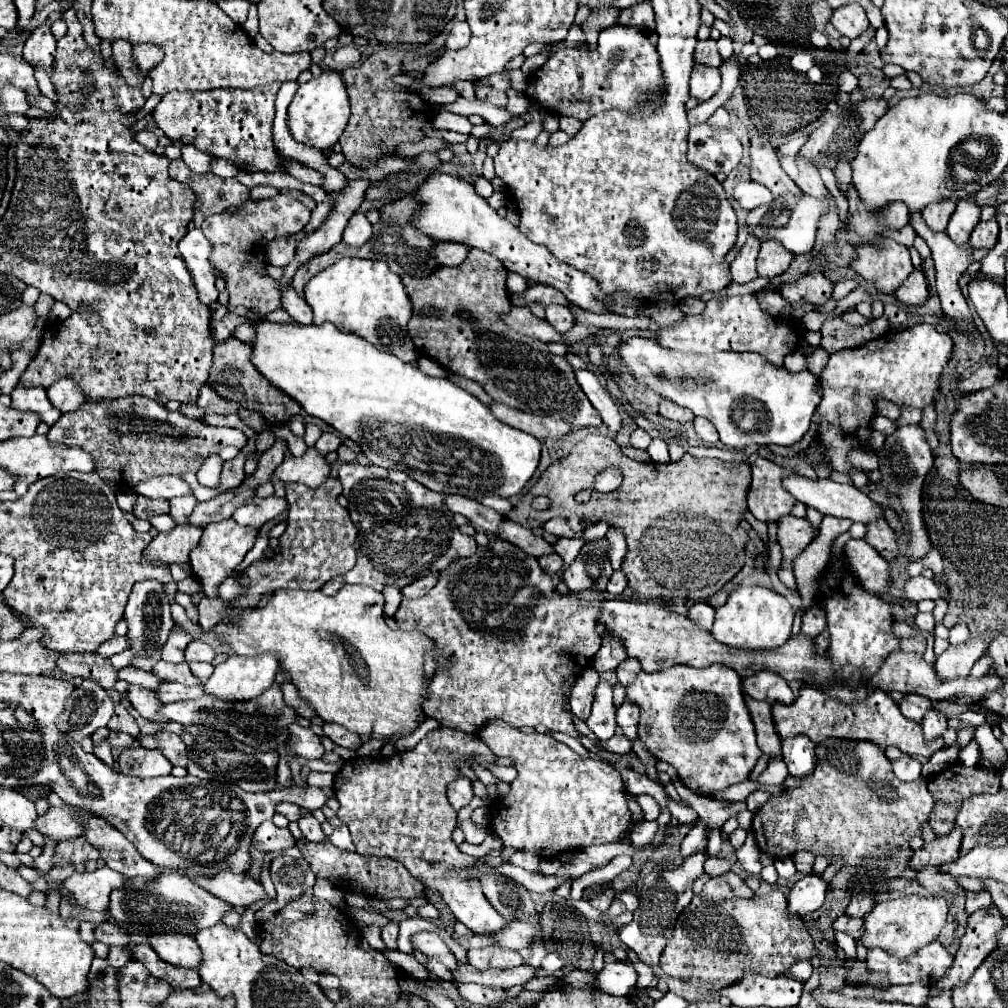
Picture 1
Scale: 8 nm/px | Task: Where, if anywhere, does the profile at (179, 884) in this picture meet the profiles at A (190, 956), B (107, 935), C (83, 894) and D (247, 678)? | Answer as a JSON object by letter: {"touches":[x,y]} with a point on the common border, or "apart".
{"A":{"touches":[172,932]},"B":{"touches":[120,926]},"C":{"touches":[113,891]},"D":"apart"}

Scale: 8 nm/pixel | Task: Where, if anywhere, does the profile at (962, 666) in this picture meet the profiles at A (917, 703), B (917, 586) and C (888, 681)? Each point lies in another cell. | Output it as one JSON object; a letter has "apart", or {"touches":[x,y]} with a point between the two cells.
{"A":"apart","B":"apart","C":{"touches":[946,680]}}

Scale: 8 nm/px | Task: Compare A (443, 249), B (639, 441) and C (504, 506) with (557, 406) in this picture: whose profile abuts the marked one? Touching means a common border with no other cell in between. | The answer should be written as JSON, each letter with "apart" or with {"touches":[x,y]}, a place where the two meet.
{"A":{"touches":[458,264]},"B":"apart","C":"apart"}

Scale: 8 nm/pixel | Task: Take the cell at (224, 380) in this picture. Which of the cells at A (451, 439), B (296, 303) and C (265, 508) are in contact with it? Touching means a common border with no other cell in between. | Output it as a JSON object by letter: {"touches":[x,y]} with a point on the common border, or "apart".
{"A":{"touches":[269,382]},"B":"apart","C":"apart"}

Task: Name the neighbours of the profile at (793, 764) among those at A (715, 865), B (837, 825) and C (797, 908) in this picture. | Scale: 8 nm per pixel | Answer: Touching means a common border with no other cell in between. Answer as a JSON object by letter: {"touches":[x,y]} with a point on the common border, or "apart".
{"A":"apart","B":{"touches":[815,763]},"C":"apart"}

